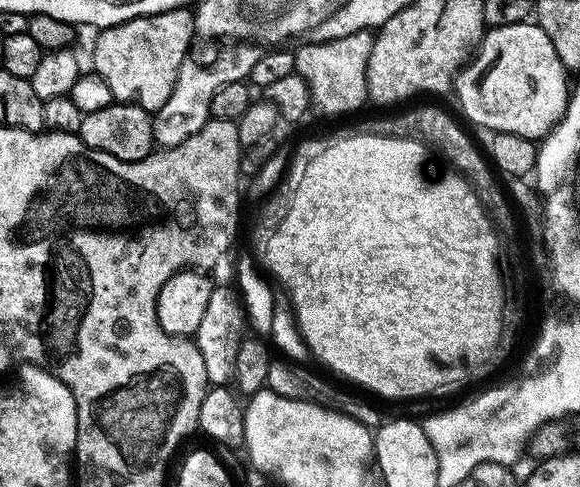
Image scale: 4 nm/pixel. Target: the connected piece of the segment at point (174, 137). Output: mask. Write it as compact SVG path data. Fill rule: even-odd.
M252 44L230 47L233 48L223 52L214 63L209 63L206 67L200 67L193 61L186 61L179 69L179 77L175 81L175 87L171 89L171 95L152 116L153 141L158 148L174 147L179 145L179 141L187 141L191 133L199 133L199 129L203 129L203 125L211 118L209 102L211 97L215 97L218 89L228 83L248 80L259 54L258 48Z

